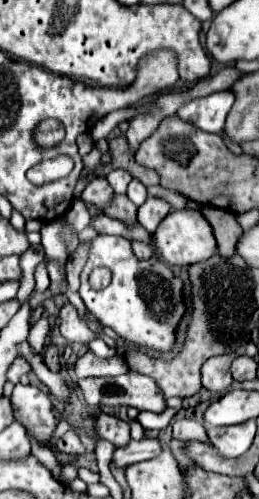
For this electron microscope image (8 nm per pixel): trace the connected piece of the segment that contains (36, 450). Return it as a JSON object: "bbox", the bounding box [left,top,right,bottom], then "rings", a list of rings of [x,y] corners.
{"bbox":[30,437,61,480],"rings":[[[31,437],[30,440],[31,443],[31,453],[34,457],[37,458],[37,460],[43,464],[43,466],[45,466],[46,468],[48,468],[50,470],[50,472],[53,474],[53,477],[57,480],[60,479],[60,470],[61,470],[61,466],[59,465],[59,463],[56,460],[55,455],[53,454],[53,452],[47,448],[47,447],[43,447],[41,446],[34,437]]]}

